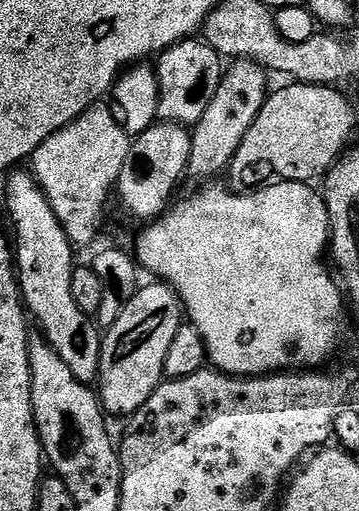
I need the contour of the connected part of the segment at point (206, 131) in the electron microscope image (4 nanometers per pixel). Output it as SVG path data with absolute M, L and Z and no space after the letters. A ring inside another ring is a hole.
M251 59L235 60L225 70L224 79L218 85L218 93L214 93L214 101L206 105L206 113L202 113L202 121L191 128L192 144L190 145L190 161L186 172L187 178L212 181L223 176L232 164L234 153L238 153L238 145L242 145L242 137L250 133L250 125L254 125L254 117L268 100L269 72Z

